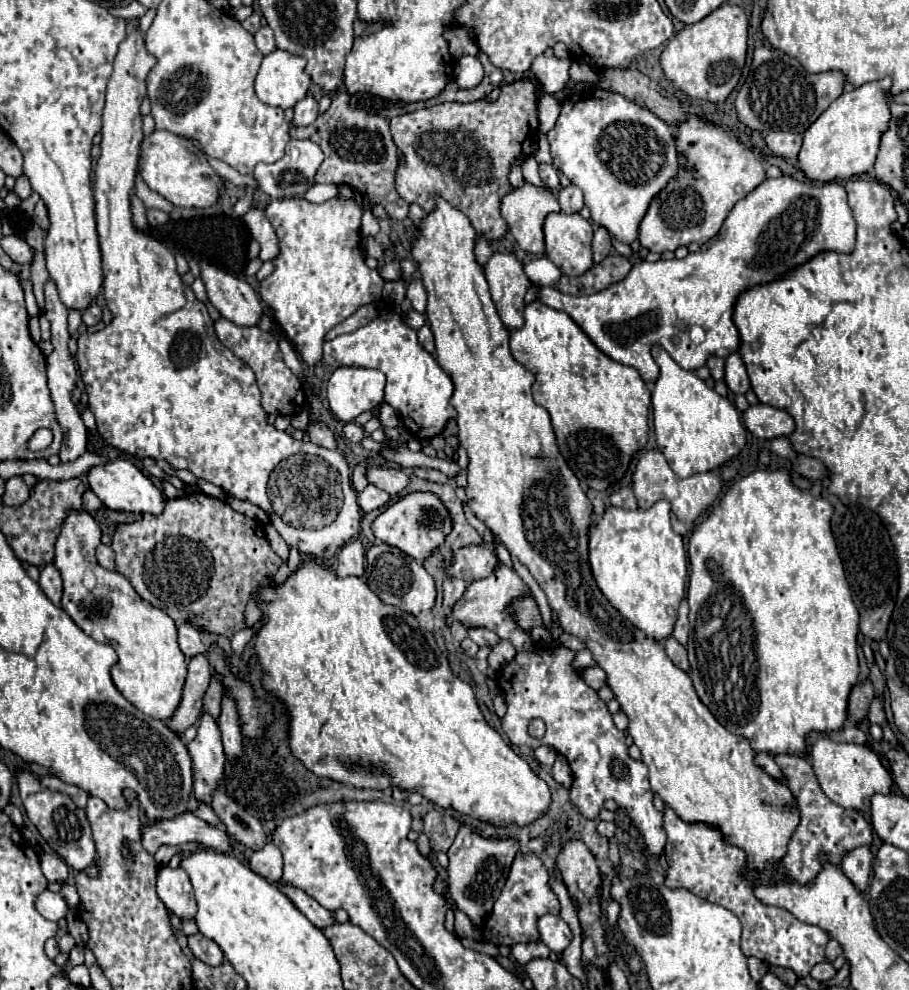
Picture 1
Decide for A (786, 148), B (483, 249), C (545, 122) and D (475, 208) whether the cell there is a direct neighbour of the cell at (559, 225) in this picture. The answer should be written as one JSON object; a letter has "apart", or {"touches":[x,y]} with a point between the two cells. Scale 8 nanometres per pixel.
{"A":"apart","B":"apart","C":"apart","D":"apart"}

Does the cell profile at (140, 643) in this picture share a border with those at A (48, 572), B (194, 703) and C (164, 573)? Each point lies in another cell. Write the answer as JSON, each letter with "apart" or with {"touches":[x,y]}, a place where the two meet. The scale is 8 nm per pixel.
{"A":{"touches":[61,581]},"B":{"touches":[181,692]},"C":{"touches":[144,598]}}

